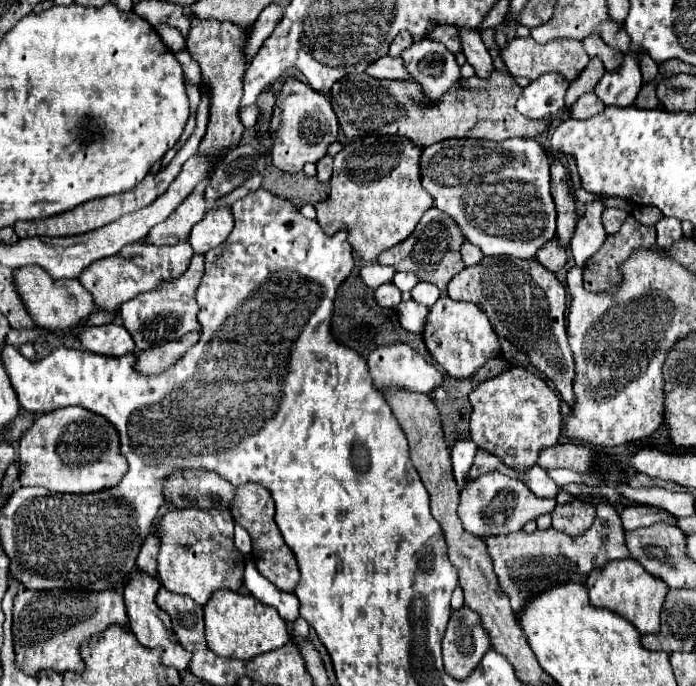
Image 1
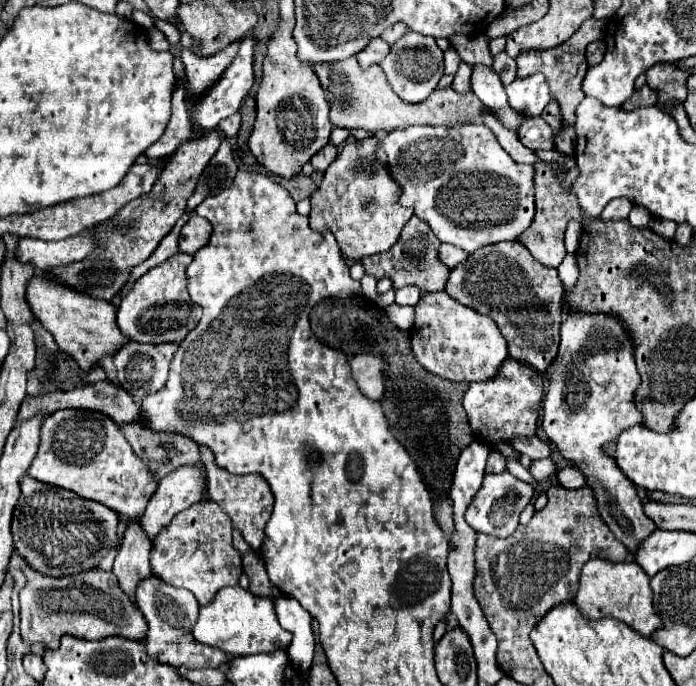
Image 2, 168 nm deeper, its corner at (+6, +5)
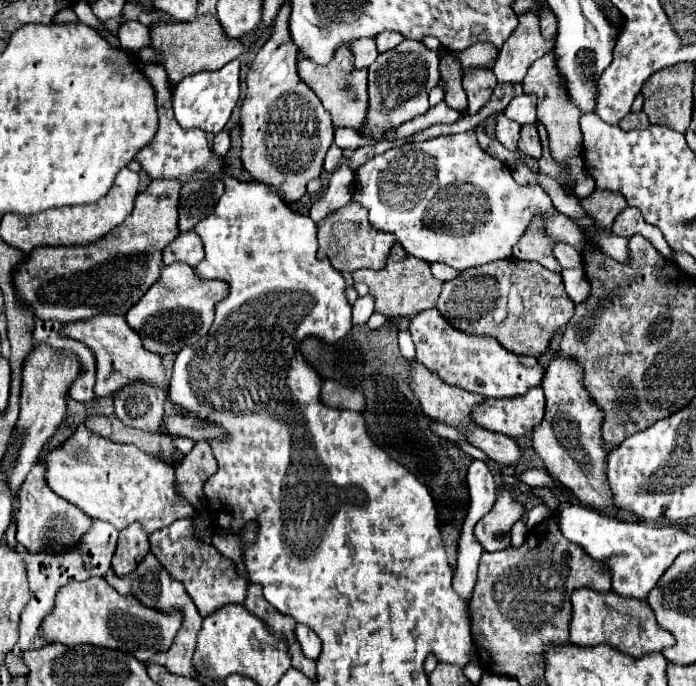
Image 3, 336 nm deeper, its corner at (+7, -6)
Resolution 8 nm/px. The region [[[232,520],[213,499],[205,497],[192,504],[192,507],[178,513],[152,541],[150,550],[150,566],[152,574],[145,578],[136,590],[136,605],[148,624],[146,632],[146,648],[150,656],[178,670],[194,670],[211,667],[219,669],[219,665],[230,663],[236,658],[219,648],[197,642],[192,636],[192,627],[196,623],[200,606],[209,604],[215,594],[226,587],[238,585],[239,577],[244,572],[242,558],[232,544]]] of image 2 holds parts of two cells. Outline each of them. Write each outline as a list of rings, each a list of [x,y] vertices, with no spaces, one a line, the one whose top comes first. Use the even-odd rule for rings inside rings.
[[[205,497],[192,507],[178,513],[152,541],[150,566],[160,580],[190,590],[200,606],[209,604],[215,594],[226,587],[238,585],[244,572],[242,558],[232,544],[232,520],[213,499]]]
[[[151,574],[145,578],[136,590],[136,605],[141,610],[142,616],[148,624],[146,632],[146,648],[150,656],[178,670],[194,670],[211,667],[219,669],[219,665],[230,663],[236,658],[227,654],[219,648],[207,646],[197,642],[192,636],[192,627],[196,623],[200,605],[195,595],[183,588],[171,586],[160,580],[158,576]]]

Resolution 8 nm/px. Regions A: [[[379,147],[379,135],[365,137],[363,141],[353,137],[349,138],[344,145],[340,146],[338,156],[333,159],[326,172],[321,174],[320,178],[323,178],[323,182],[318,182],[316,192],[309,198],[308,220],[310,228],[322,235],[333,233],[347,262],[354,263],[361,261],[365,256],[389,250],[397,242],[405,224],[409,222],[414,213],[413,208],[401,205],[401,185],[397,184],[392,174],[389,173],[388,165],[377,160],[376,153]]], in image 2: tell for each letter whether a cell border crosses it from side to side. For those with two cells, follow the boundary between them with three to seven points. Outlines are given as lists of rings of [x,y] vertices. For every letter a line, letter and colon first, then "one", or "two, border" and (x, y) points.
A: one

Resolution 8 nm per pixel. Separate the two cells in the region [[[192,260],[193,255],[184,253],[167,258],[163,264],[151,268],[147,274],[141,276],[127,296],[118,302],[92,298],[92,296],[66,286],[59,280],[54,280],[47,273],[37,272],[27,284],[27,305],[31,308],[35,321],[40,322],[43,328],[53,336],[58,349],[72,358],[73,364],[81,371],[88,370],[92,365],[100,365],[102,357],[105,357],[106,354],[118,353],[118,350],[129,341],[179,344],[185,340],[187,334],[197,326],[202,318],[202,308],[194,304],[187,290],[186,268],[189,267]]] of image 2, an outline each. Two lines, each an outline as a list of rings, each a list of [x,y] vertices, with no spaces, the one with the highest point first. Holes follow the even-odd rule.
[[[179,253],[167,258],[163,264],[151,268],[141,276],[135,285],[117,302],[116,322],[121,333],[132,342],[179,344],[202,318],[202,308],[190,299],[187,290],[186,268],[193,255]]]
[[[37,272],[29,280],[26,289],[27,305],[33,312],[35,321],[53,336],[58,349],[69,358],[81,371],[92,365],[100,365],[106,354],[115,355],[130,339],[121,333],[116,322],[117,302],[92,298],[83,292],[54,280],[47,273]]]

